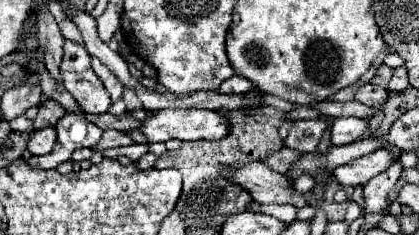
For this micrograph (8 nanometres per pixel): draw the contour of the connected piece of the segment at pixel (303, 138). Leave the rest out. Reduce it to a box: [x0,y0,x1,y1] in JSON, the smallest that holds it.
[286,119,326,153]

